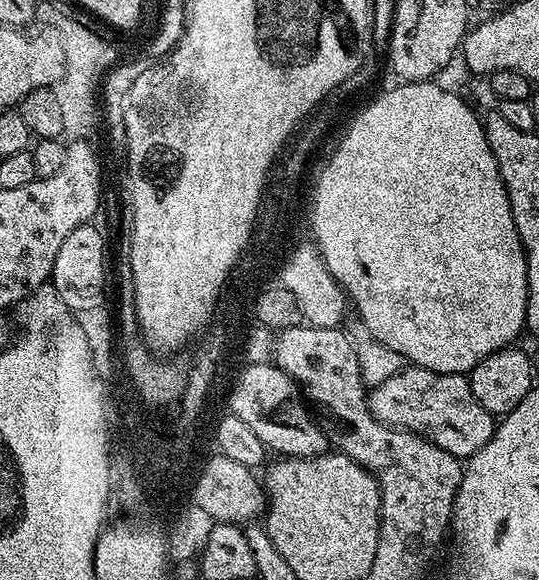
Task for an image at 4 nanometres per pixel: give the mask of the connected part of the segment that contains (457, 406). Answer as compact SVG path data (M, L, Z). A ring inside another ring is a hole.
M406 365L395 377L372 388L368 396L369 411L380 423L414 431L462 461L483 449L493 436L494 416L475 401L465 375L440 375L431 369Z

